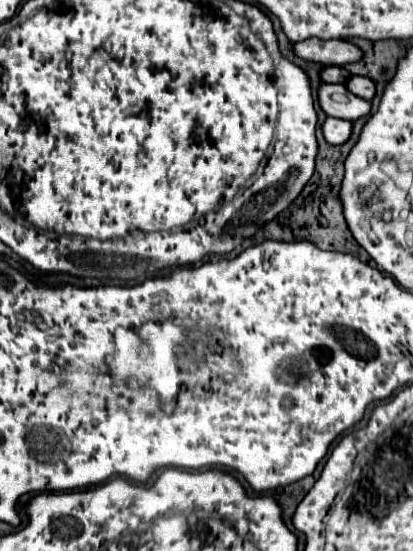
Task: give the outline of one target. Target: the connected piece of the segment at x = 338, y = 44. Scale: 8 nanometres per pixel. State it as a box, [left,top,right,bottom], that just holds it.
[294,39,362,65]

